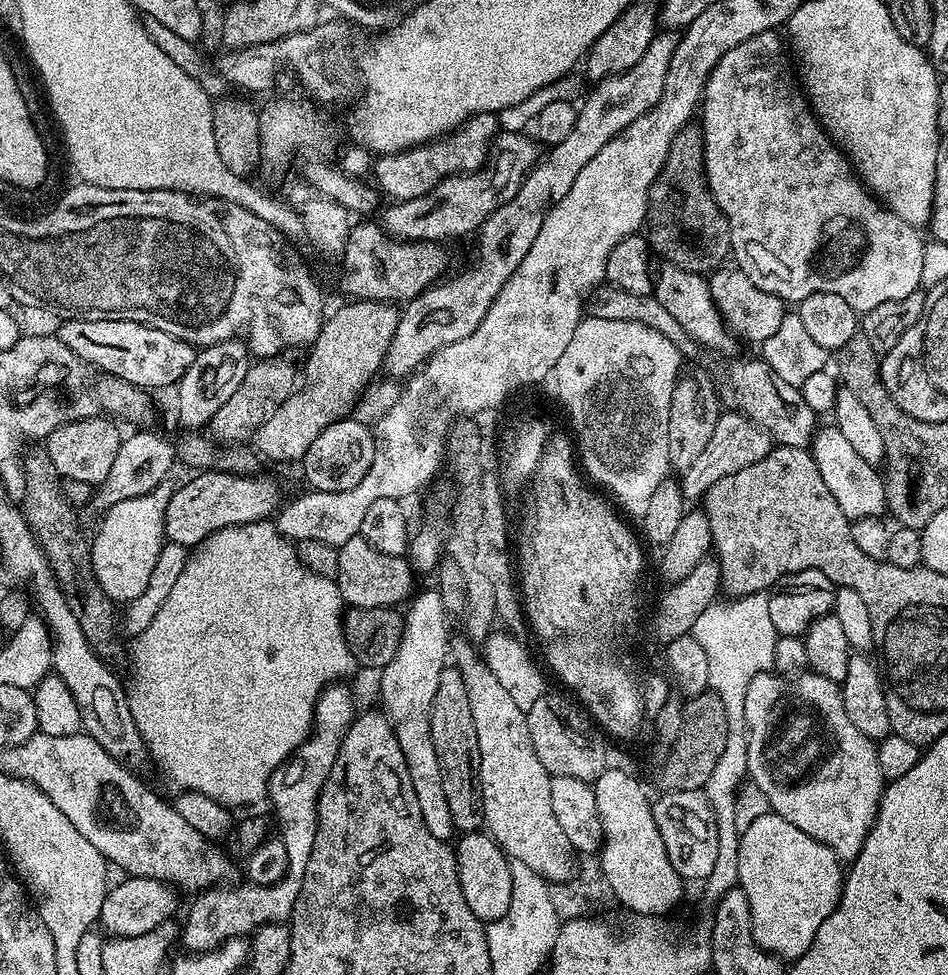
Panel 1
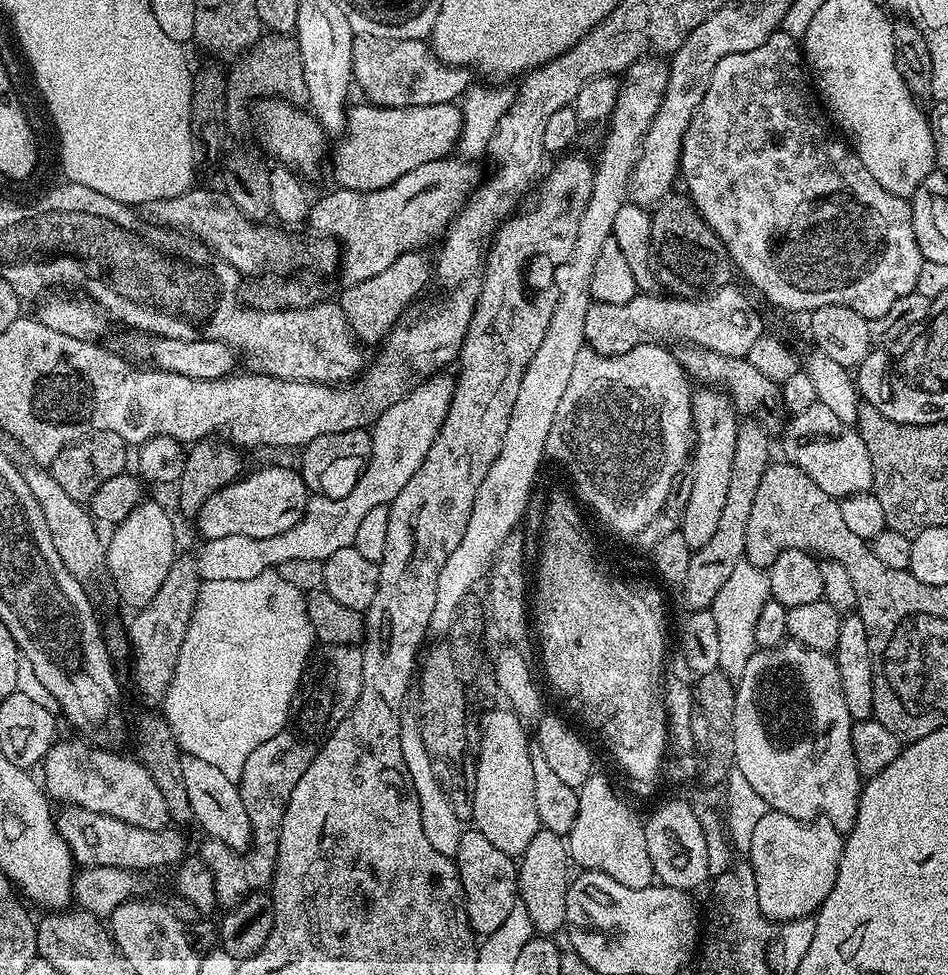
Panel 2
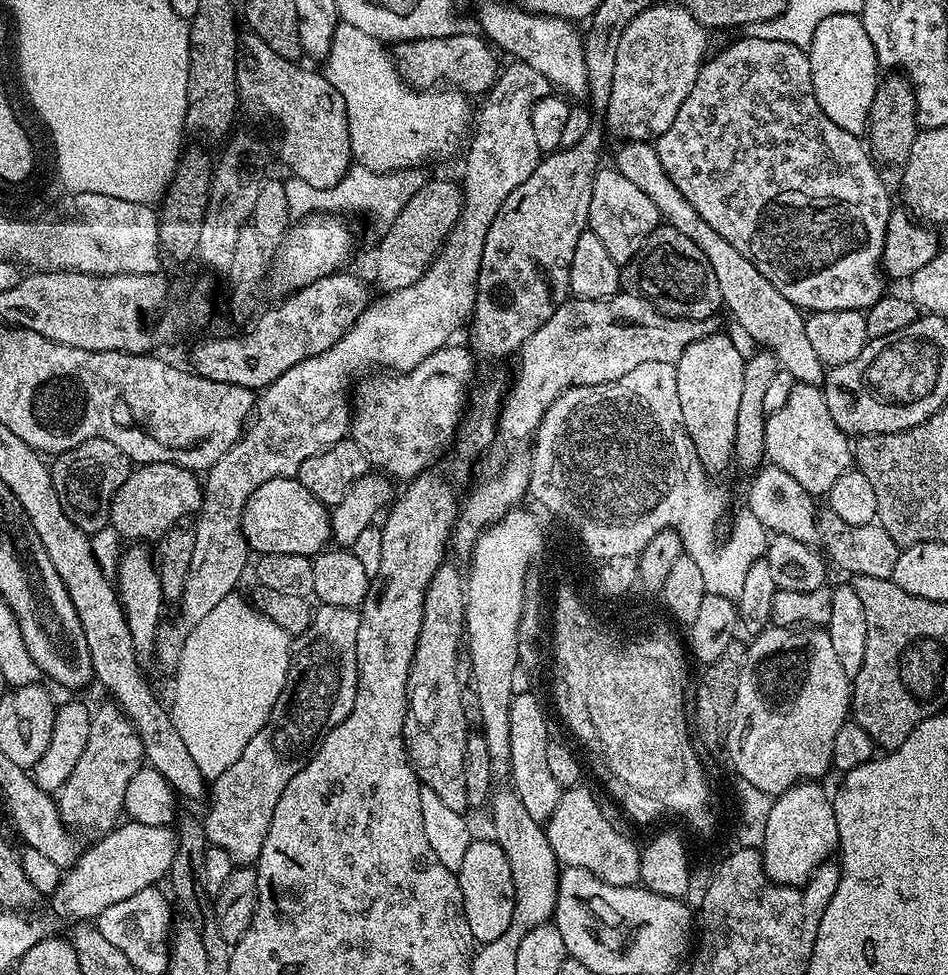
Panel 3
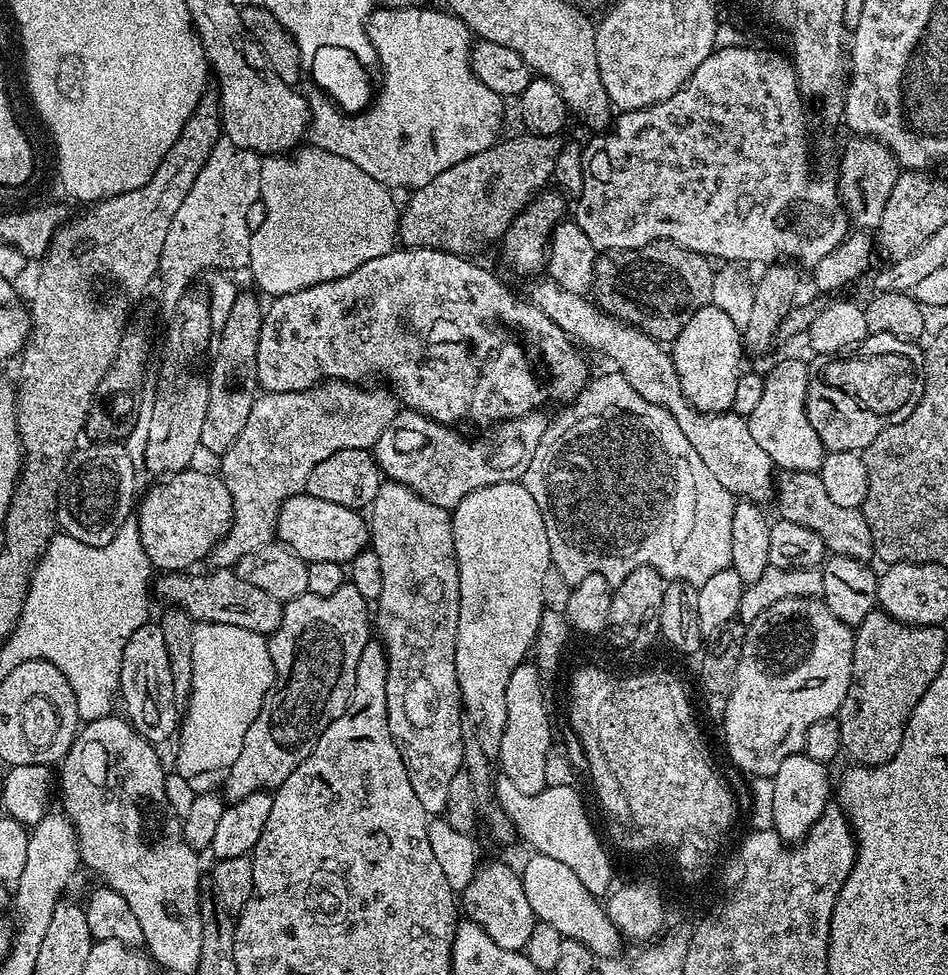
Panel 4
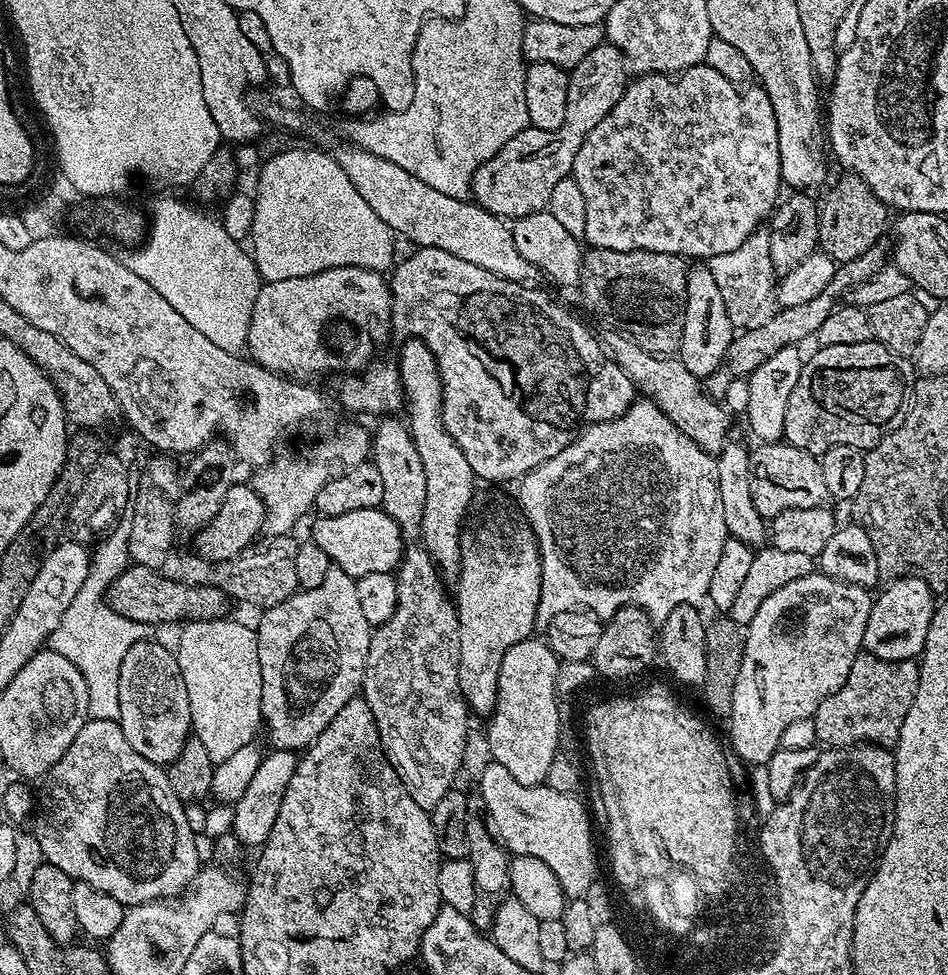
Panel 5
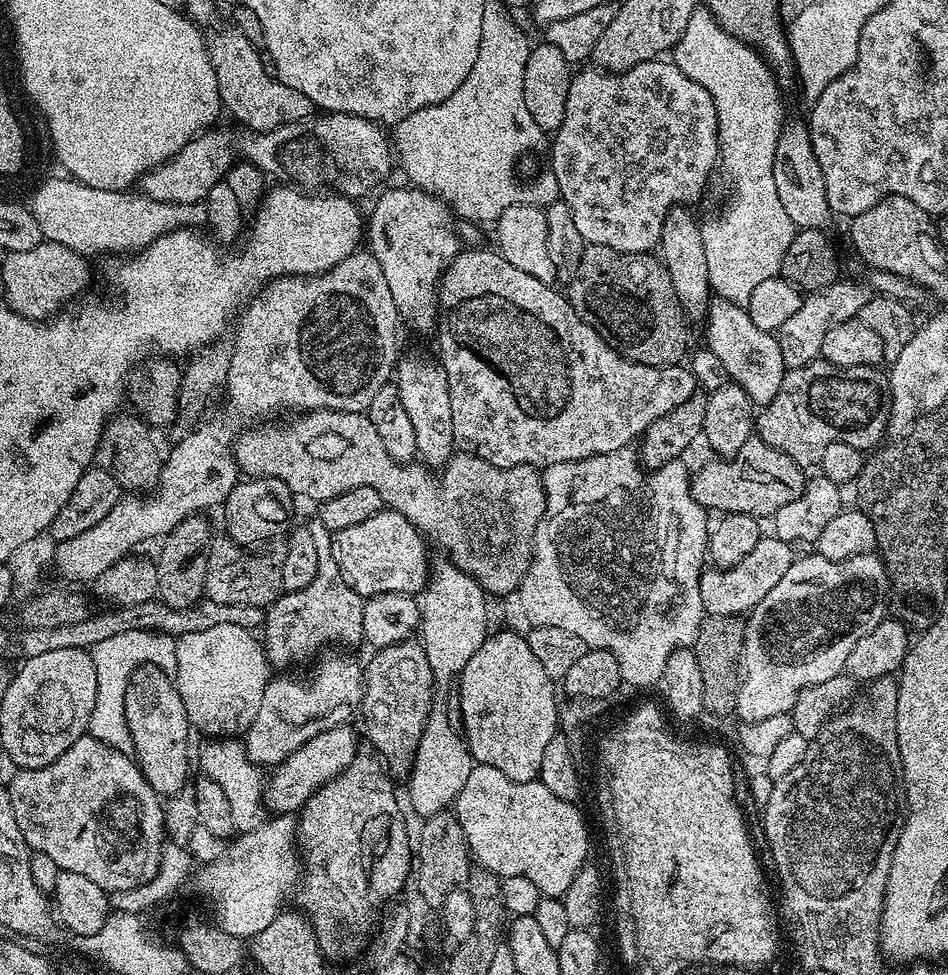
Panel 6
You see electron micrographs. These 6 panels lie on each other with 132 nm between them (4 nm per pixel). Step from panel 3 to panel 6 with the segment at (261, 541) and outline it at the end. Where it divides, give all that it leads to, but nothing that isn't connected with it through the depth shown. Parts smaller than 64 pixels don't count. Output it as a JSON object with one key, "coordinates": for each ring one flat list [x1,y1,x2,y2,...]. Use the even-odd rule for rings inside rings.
{"coordinates":[[385,510,374,514,374,518,366,518,366,522,358,522,358,526,350,526,341,532,332,533,332,549,334,562,350,590,359,596,369,597,378,594,406,594,416,596,423,592,428,584,430,559,424,549,425,537,400,512]]}

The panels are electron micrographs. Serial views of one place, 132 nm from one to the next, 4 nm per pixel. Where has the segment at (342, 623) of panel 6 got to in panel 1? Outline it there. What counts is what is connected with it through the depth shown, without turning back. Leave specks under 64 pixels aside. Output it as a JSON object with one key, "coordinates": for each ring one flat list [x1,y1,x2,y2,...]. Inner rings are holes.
{"coordinates":[[333,682,320,691,316,699,316,710,312,713,312,735,300,745,295,754,273,770,268,780,267,799,272,800,272,808,276,811,276,820,280,823,278,836,284,842,288,859,284,877,276,884,269,885,243,882,233,888,205,888,193,899,196,901,188,908,188,921,184,926,182,924,182,942,184,938,184,944,188,947,185,949,189,953,210,952,230,938,251,937,261,924,282,924,291,917,298,890,302,890,302,878,310,850,314,850,316,803,334,766,334,758,338,758,340,743,354,719,352,692,346,685,344,682]]}

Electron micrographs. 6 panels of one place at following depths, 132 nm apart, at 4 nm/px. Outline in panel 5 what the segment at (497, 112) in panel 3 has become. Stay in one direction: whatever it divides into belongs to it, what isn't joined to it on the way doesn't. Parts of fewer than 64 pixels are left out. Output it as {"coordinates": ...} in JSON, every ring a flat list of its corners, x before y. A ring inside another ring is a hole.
{"coordinates":[[348,424,337,436,324,440,309,456,299,460,296,456,280,456,264,465,250,480,250,487,264,503,264,526,269,537,287,536,292,527,309,511,313,511,318,490,326,486,335,476,354,470,354,466,365,463,370,456,370,432,360,424]]}

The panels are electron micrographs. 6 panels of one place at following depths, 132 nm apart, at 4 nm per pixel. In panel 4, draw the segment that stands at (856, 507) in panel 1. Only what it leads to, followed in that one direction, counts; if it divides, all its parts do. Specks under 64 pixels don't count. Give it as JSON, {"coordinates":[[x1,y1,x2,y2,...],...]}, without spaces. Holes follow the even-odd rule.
{"coordinates":[[780,360,764,376,764,390,758,404,746,418,750,434,766,454,770,454,773,465,785,472,819,473,826,455,824,444,814,434,810,418,806,414,809,365,800,360]]}

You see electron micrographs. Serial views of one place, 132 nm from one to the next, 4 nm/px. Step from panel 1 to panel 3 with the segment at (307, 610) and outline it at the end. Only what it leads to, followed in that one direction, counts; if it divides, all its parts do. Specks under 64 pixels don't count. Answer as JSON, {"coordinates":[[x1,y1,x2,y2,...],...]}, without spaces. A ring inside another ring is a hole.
{"coordinates":[[240,594,222,598,222,602,218,602,218,606,214,606,214,610,210,610,188,635,186,646,182,646,182,658,174,670,176,693,170,703,172,721,182,742,186,742,186,750,194,754,194,762,202,766,209,781,217,780,226,766,238,762,242,750,246,750,246,742,250,742,272,717,274,706,289,682,293,641,278,622,266,618,266,614,258,611,245,597,244,600]]}

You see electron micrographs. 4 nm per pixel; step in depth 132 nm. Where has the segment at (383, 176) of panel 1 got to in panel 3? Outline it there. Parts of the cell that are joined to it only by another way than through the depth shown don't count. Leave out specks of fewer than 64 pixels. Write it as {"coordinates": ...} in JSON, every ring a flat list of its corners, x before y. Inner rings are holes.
{"coordinates":[[249,35,236,62,238,96,243,107,280,120,280,160,293,177,318,188,334,187,353,163,346,102,323,74,300,66]]}

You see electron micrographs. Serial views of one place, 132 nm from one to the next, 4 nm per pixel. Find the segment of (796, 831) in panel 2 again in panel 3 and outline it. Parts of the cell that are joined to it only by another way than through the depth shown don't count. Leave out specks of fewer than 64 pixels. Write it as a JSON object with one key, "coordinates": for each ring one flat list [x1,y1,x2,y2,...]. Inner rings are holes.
{"coordinates":[[798,782,773,799,766,821,765,842,759,849,766,874,776,884,803,886,816,869,837,851,838,822,834,818,832,796,824,793,823,783]]}

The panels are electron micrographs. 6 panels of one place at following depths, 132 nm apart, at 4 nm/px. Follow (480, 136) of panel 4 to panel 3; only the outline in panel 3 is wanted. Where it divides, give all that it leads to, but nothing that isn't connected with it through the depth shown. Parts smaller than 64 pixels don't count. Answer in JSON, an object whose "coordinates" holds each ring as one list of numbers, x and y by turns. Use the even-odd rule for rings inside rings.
{"coordinates":[[337,23,332,39,332,48,328,51,322,74,342,94,346,102,348,119,348,137,352,159,357,165,366,167,372,172,390,172,403,168,421,168,435,160,448,160,456,151,465,147,470,136,470,125,474,120,474,108,471,108,469,97,463,92,447,86,435,90,421,90,408,84,396,69,396,61,388,54,385,41,358,30,358,26]]}

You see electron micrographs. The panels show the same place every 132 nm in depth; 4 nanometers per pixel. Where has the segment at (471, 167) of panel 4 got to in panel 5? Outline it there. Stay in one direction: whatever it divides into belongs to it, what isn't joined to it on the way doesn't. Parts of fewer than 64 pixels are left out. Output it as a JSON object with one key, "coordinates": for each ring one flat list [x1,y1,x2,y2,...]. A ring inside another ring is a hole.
{"coordinates":[[607,42,594,46,594,50,590,50,590,54,586,54,586,58,568,72,564,124,553,132,529,126,514,134,514,138,494,154,494,158,478,166,472,176,471,199,490,214,508,222,545,211,554,186,572,174,574,158,578,158,578,150,586,134,590,134,590,130,610,114,629,83,630,73,622,53]]}

